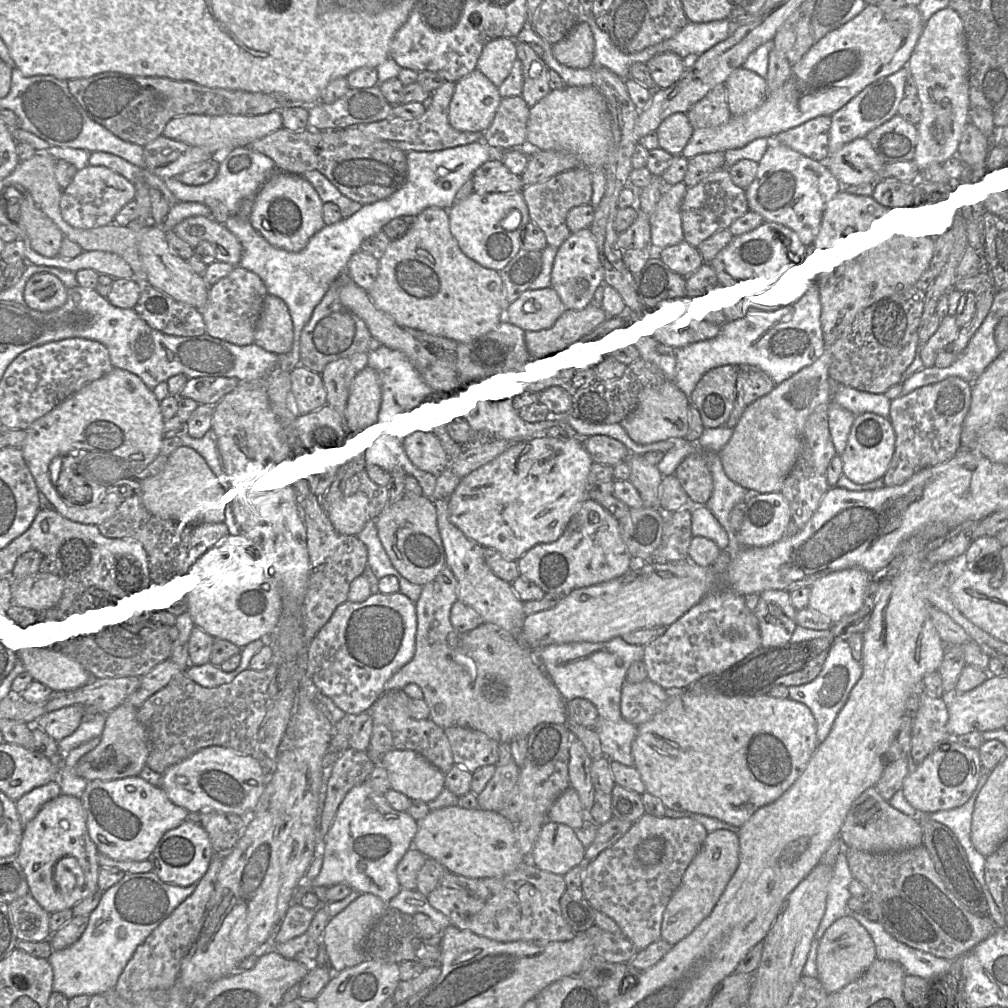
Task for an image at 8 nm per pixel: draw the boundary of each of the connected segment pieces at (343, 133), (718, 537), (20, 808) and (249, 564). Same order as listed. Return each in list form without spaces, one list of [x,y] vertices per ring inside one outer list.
[[[280,128],[251,142],[248,147],[271,158],[279,171],[302,175],[317,170],[323,174],[344,196],[361,205],[373,204],[386,199],[401,189],[408,177],[407,153],[377,140],[368,139],[356,129],[325,129],[321,131],[290,131]]]
[[[705,505],[691,506],[691,534],[711,539],[724,550],[728,546],[728,535],[717,521],[710,509]]]
[[[51,781],[32,789],[17,800],[16,808],[23,829],[38,814],[45,803],[60,794],[62,793],[58,781]]]
[[[229,534],[201,555],[190,569],[186,597],[194,625],[240,648],[274,632],[282,608],[270,555],[259,541],[247,536]]]

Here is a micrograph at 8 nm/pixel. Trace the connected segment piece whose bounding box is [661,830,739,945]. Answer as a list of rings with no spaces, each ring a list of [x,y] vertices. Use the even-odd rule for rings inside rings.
[[[715,830],[707,833],[702,847],[691,861],[681,883],[670,898],[661,923],[661,939],[676,945],[687,937],[711,913],[739,864],[737,833]]]

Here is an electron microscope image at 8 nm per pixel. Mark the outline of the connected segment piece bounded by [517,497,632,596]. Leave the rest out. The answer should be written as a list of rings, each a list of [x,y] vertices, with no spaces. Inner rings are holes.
[[[586,497],[556,541],[535,545],[517,563],[520,574],[539,586],[545,594],[566,596],[574,589],[624,575],[630,570],[631,560],[632,555],[620,533],[619,520],[599,501]]]

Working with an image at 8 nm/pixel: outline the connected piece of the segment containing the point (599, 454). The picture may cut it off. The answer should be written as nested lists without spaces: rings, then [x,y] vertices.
[[[590,434],[582,437],[593,461],[616,465],[630,454],[623,441],[610,434]]]

